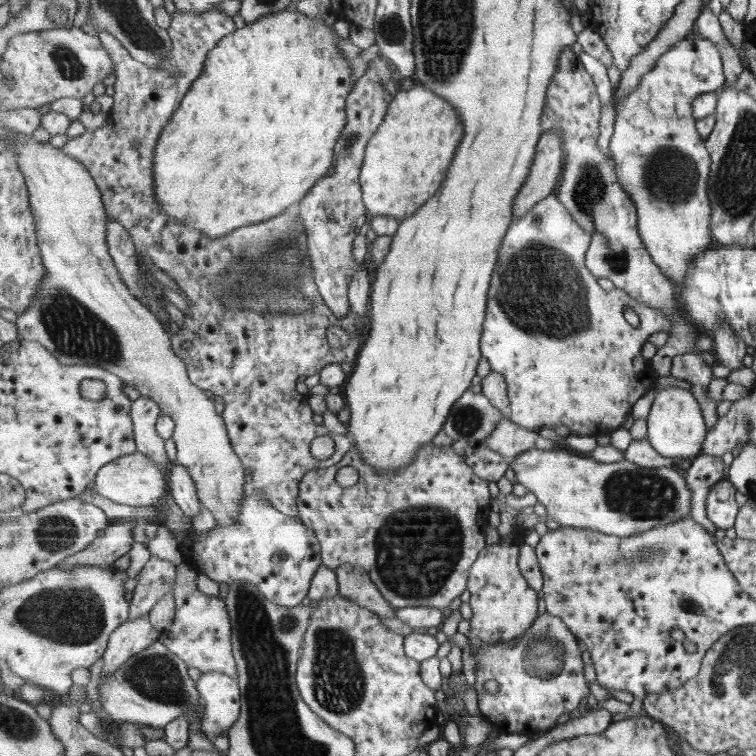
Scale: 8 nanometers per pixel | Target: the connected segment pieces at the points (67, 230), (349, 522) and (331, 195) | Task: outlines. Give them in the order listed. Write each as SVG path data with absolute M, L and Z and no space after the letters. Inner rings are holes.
M27 135L24 143L13 143L12 139L4 141L16 152L28 183L32 213L36 218L38 245L46 268L46 277L38 286L33 304L18 315L15 321L21 338L42 342L66 365L105 367L120 376L125 384L132 385L141 396L157 402L162 414L175 420L176 428L172 438L177 450L175 464L181 464L189 470L201 502L207 505L217 519L216 525L232 525L240 513L240 504L245 494L243 486L247 482L247 470L244 462L233 449L224 416L217 412L217 406L190 378L186 362L174 351L171 335L157 320L157 316L139 302L120 275L108 245L111 216L105 210L102 201L104 194L96 179L83 162L48 142L37 142L31 135Z
M425 444L417 453L416 459L411 466L407 466L403 470L385 470L381 474L381 470L373 470L373 466L367 466L363 458L360 458L360 452L357 446L351 446L342 462L329 468L318 468L311 470L305 474L300 484L300 496L298 498L298 507L300 510L301 520L310 526L316 534L319 544L321 544L321 556L324 558L324 565L336 570L341 565L357 565L367 571L383 596L394 606L395 609L407 608L413 606L432 606L433 608L441 608L448 610L452 602L459 598L465 590L468 590L468 580L470 577L470 569L475 561L479 558L479 554L487 547L485 542L485 527L487 526L487 516L491 512L491 490L489 490L489 481L480 478L475 474L475 470L469 466L465 458L461 457L453 448L443 448L443 446L434 446L433 444ZM344 466L350 466L357 470L359 478L358 482L351 487L343 487L337 482L337 472Z
M377 57L371 62L369 70L357 81L348 98L348 124L335 145L336 158L331 170L317 181L300 203L299 214L308 231L308 252L314 266L316 283L325 302L340 319L351 314L349 287L353 277L362 268L361 263L353 256L351 244L357 241L359 228L363 228L371 219L365 210L359 184L359 174L365 160L365 146L379 130L388 113L389 105L397 92L393 87L396 76L385 60Z

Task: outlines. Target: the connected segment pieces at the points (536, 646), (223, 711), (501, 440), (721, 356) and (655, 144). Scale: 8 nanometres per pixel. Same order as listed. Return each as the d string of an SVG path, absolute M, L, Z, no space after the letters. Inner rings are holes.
M548 612L538 617L532 628L514 642L494 642L475 651L475 690L479 710L485 720L491 723L500 733L522 734L527 732L548 731L558 723L559 716L571 710L584 710L591 703L591 690L585 678L585 662L581 658L582 644L573 634L565 621ZM494 679L499 684L498 691L491 695L485 690L485 682Z
M221 672L202 673L196 687L204 705L202 732L211 739L227 735L242 711L237 679Z
M505 418L497 429L485 441L487 447L512 460L521 456L523 452L529 452L533 448L537 450L552 450L553 440L543 438L537 432L531 432L527 428Z
M728 322L720 324L720 328L712 334L717 363L732 370L743 368L743 360L752 352L748 344L730 327Z
M698 33L690 34L657 60L655 69L646 74L640 88L617 102L615 132L610 142L617 176L636 204L639 231L645 246L677 286L686 279L695 255L716 243L712 236L713 206L708 193L712 155L698 130L692 104L700 94L716 92L723 84L726 84L725 68L719 47Z

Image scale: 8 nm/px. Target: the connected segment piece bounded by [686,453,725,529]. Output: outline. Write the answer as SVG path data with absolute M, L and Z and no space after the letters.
M706 453L694 458L687 470L686 480L691 489L692 517L703 526L713 528L708 518L707 501L713 486L725 479L725 459Z

